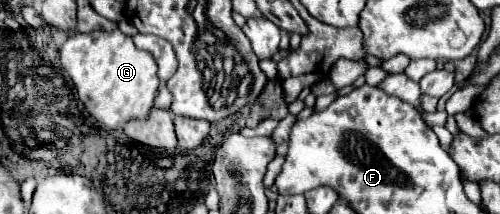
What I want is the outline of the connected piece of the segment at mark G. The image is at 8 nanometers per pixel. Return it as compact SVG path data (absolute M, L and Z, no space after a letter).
M118 28L112 32L96 30L88 34L72 34L60 46L60 64L72 78L80 100L88 112L108 128L120 128L132 118L144 118L154 106L160 86L154 58L138 50L130 36Z

